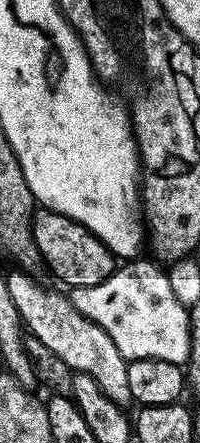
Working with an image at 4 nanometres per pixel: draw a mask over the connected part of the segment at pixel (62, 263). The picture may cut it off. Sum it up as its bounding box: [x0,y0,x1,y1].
[33,208,118,287]

